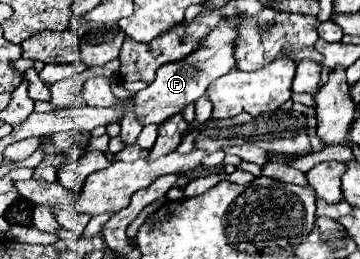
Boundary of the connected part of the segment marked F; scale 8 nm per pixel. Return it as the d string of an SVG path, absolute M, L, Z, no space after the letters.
M240 16L224 18L222 22L218 22L218 26L212 32L208 32L208 36L204 36L202 44L190 56L158 68L154 82L148 88L136 92L134 96L134 112L142 126L162 124L166 118L182 112L190 102L196 102L206 94L206 88L210 86L212 80L236 68L234 44L238 40L238 24L240 24Z

